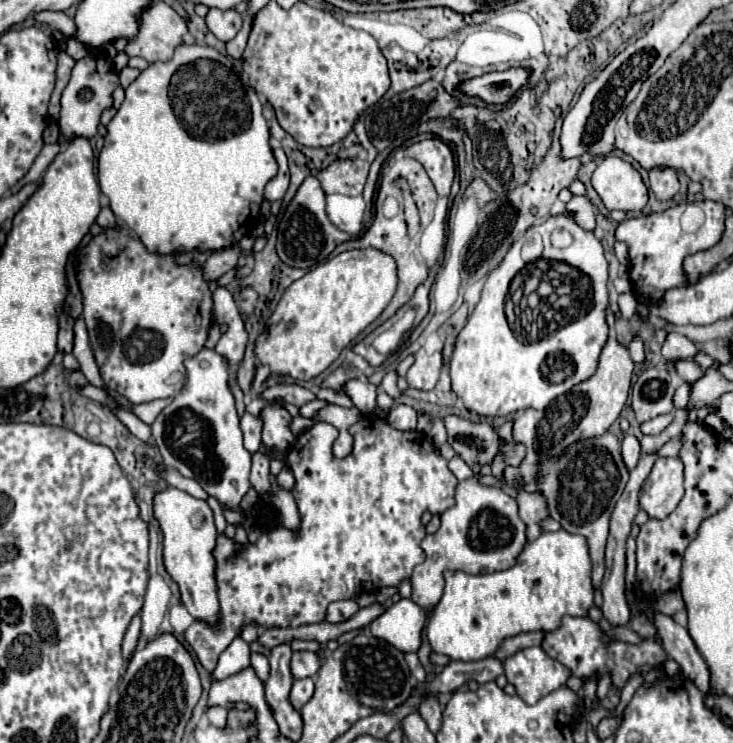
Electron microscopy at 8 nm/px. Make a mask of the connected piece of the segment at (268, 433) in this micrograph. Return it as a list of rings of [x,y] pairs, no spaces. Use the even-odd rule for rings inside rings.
[[[278,402],[272,406],[266,406],[258,418],[262,420],[262,444],[268,448],[280,448],[286,450],[294,442],[294,434],[290,432],[290,420],[292,416],[288,410]]]

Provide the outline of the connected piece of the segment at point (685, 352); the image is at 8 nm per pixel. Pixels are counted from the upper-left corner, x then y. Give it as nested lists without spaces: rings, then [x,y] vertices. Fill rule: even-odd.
[[[666,324],[666,340],[662,346],[662,355],[667,360],[674,360],[677,358],[692,358],[698,352],[698,349],[686,336],[682,336],[680,332],[674,330],[674,326]]]

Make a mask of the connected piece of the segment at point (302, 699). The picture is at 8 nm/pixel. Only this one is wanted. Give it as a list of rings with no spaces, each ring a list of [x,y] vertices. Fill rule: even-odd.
[[[312,678],[296,680],[290,690],[290,704],[294,704],[294,710],[300,710],[314,694],[314,682]]]

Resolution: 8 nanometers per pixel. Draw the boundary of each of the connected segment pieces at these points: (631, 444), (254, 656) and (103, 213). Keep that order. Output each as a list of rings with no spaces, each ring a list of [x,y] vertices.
[[[630,434],[624,436],[624,440],[622,440],[622,460],[624,460],[626,468],[630,468],[630,470],[636,468],[638,460],[640,460],[640,442],[638,442],[638,438],[634,438]]]
[[[252,652],[250,654],[250,666],[256,670],[258,678],[262,682],[268,680],[268,658],[264,654],[258,654],[258,652]]]
[[[109,206],[102,208],[97,217],[96,223],[102,226],[103,228],[106,228],[106,226],[111,228],[116,228],[116,226],[119,226]]]

